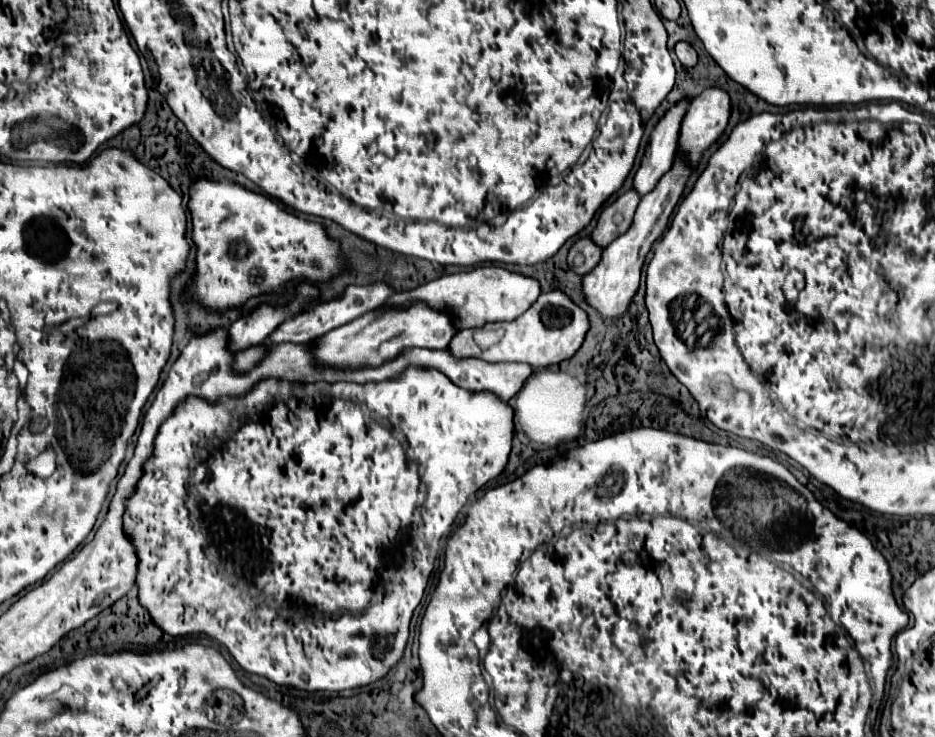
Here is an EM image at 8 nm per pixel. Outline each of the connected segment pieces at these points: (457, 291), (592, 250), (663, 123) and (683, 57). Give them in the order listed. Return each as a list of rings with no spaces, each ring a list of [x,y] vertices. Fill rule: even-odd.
[[[483,265],[471,271],[459,271],[453,275],[443,275],[435,281],[429,281],[413,291],[397,293],[389,299],[387,305],[403,305],[409,299],[421,299],[433,309],[449,309],[457,315],[457,327],[481,327],[493,321],[513,321],[525,313],[541,295],[541,285],[533,277],[525,277],[513,271],[507,271],[497,265]]]
[[[581,237],[569,249],[567,263],[575,273],[587,275],[599,263],[601,253],[603,253],[603,247],[599,247],[591,237]]]
[[[683,97],[681,101],[677,101],[671,109],[665,111],[665,115],[653,127],[641,167],[637,169],[635,181],[633,181],[633,187],[639,191],[639,195],[649,193],[663,177],[663,173],[671,169],[673,157],[677,153],[677,143],[679,143],[681,119],[689,109],[689,101],[691,101],[689,97]]]
[[[679,41],[675,45],[675,55],[679,57],[679,61],[685,65],[685,67],[693,67],[697,63],[697,53],[695,49],[687,43],[687,41]]]

